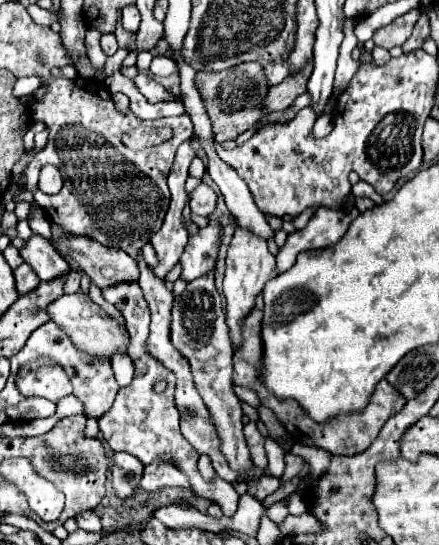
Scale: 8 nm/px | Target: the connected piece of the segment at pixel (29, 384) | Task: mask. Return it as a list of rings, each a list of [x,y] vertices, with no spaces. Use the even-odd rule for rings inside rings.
[[[48,357],[26,363],[18,371],[16,385],[26,397],[43,397],[52,400],[55,404],[73,390],[71,381],[60,367],[60,363]]]

